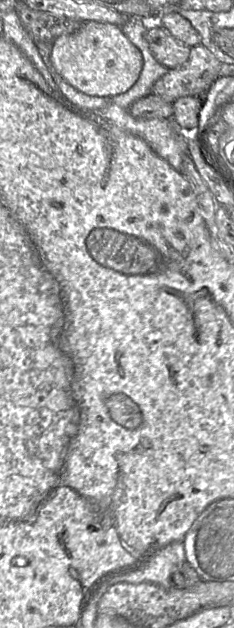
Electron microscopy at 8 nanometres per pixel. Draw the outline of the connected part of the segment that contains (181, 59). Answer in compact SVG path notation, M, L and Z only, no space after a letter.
M157 24L147 29L145 39L153 57L168 69L182 66L189 58L191 47Z

